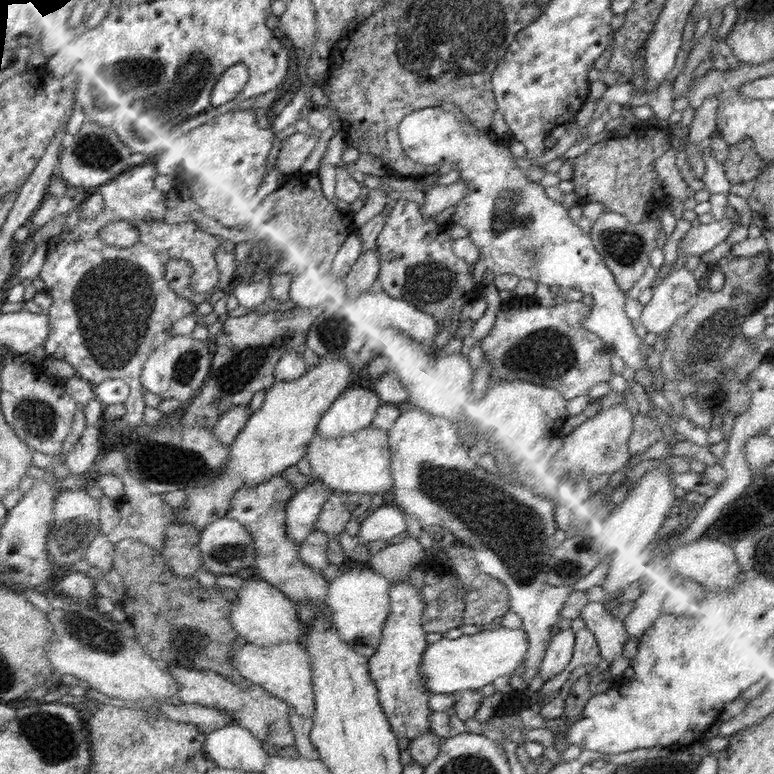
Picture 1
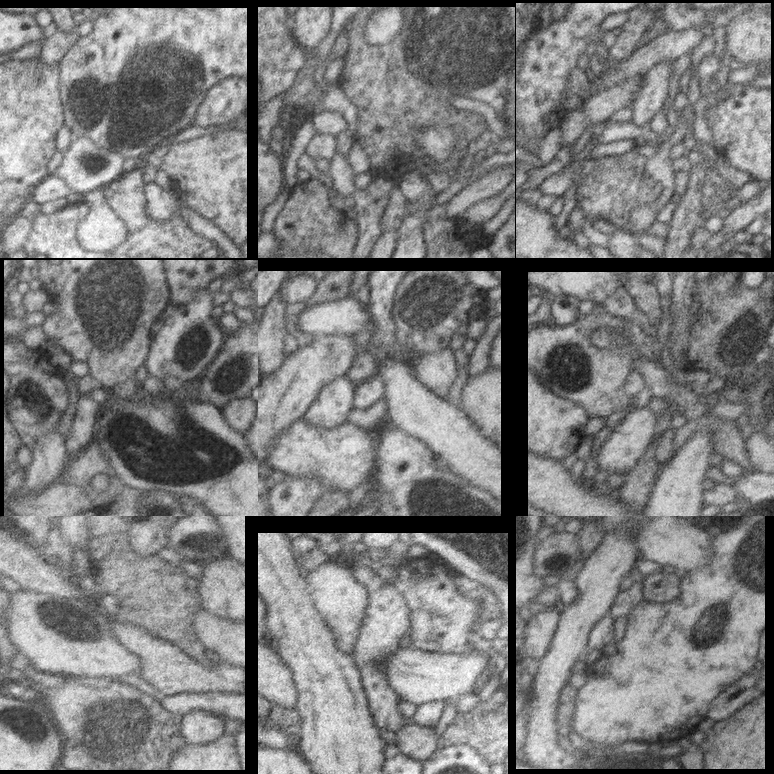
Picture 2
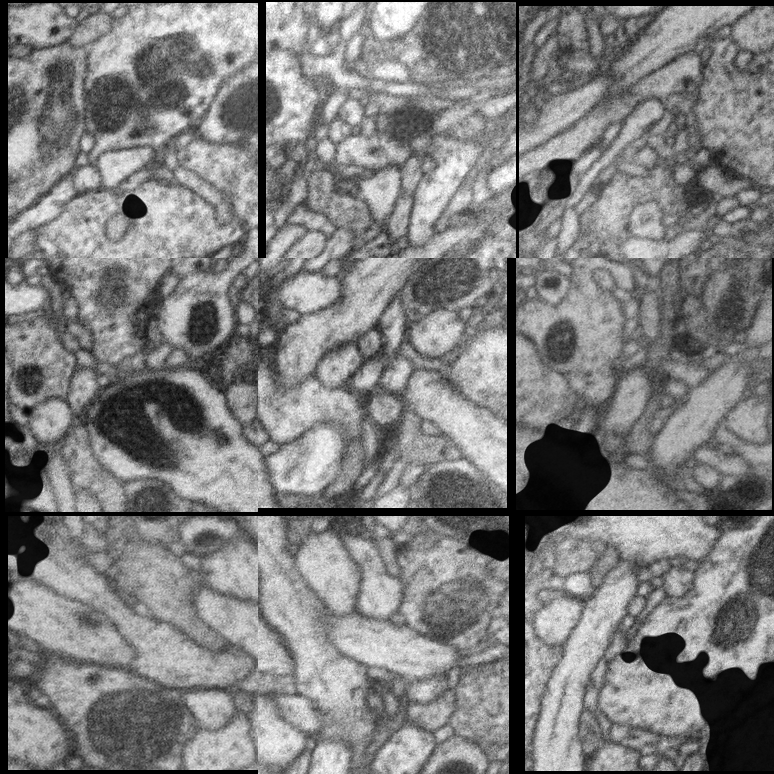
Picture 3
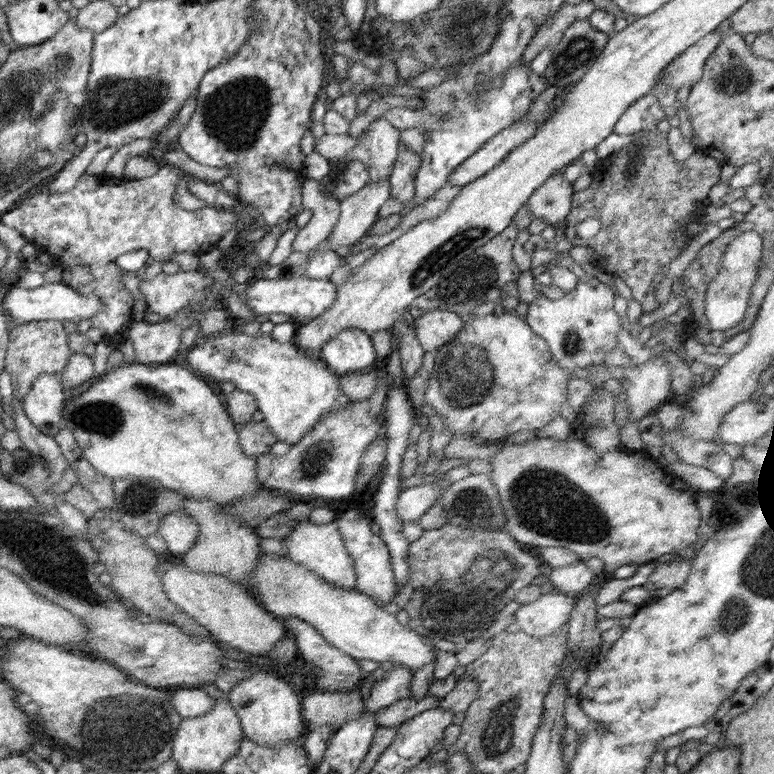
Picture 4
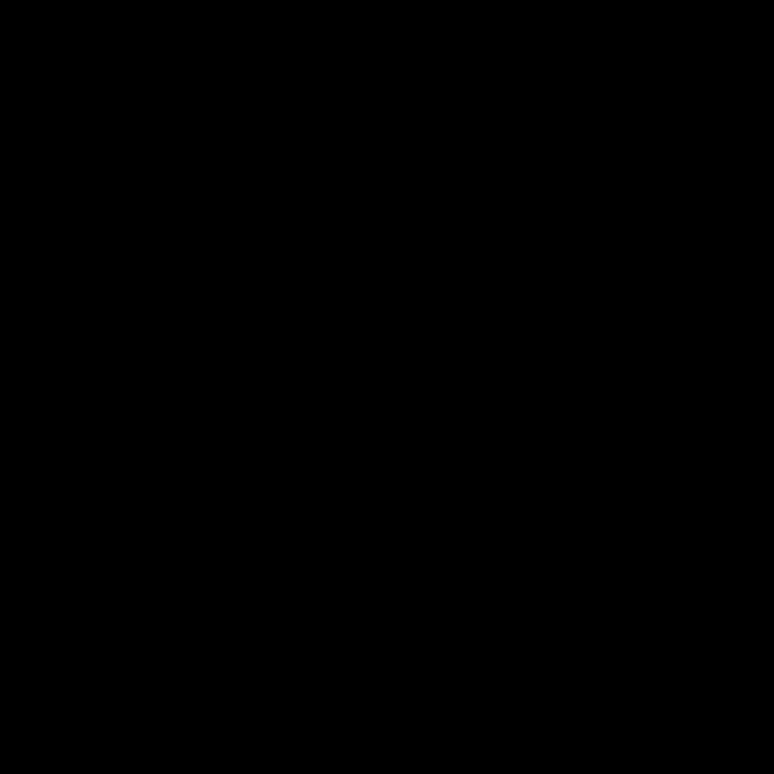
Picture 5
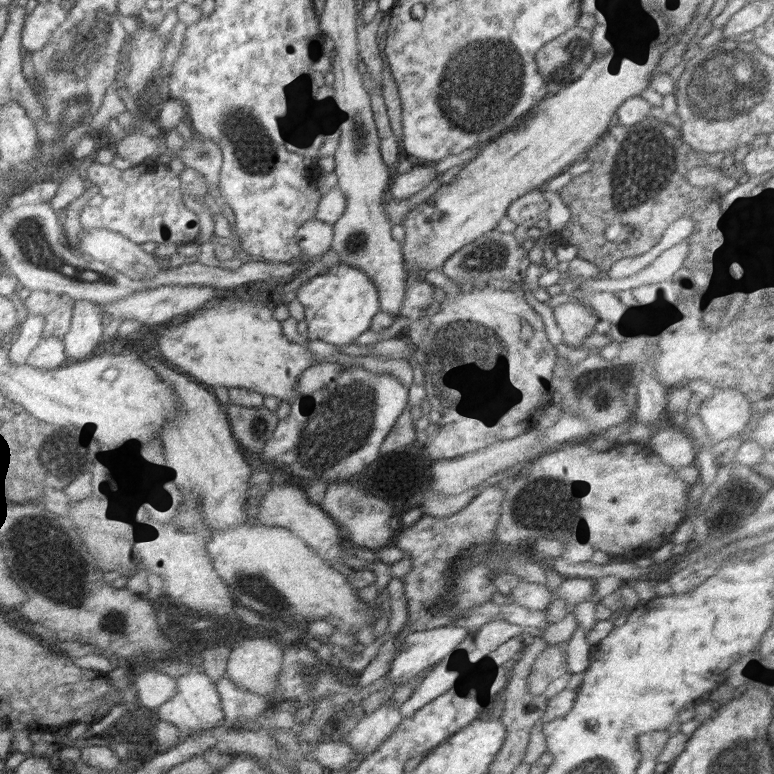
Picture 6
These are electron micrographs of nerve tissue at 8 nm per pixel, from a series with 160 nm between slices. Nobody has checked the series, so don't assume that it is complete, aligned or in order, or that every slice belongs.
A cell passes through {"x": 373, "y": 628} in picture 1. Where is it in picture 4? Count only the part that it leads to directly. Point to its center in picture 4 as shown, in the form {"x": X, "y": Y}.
{"x": 322, "y": 549}

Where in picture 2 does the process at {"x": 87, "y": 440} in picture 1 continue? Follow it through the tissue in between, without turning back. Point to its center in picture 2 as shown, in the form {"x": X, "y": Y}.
{"x": 84, "y": 429}

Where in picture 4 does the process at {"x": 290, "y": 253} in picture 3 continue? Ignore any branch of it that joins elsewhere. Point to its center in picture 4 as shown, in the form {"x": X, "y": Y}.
{"x": 326, "y": 210}

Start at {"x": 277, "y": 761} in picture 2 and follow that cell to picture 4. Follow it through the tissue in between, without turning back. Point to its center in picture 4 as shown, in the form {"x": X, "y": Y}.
{"x": 270, "y": 712}

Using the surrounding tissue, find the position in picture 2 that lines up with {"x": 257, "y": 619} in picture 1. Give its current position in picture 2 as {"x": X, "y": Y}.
{"x": 239, "y": 610}

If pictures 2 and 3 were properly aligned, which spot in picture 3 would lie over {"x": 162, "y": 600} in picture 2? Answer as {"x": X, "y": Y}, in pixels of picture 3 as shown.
{"x": 183, "y": 600}

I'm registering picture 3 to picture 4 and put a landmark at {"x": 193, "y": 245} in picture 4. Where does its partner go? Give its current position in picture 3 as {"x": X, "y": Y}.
{"x": 201, "y": 248}

